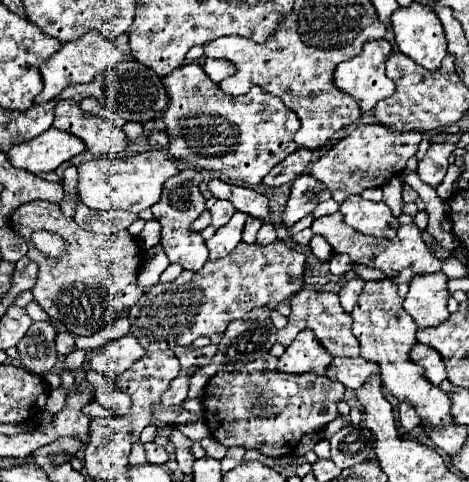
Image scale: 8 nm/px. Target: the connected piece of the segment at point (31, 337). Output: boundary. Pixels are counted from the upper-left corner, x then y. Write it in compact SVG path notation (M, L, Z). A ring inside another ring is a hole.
M34 321L28 329L28 333L18 343L20 359L26 369L30 369L36 375L48 373L56 365L56 327L48 321Z

